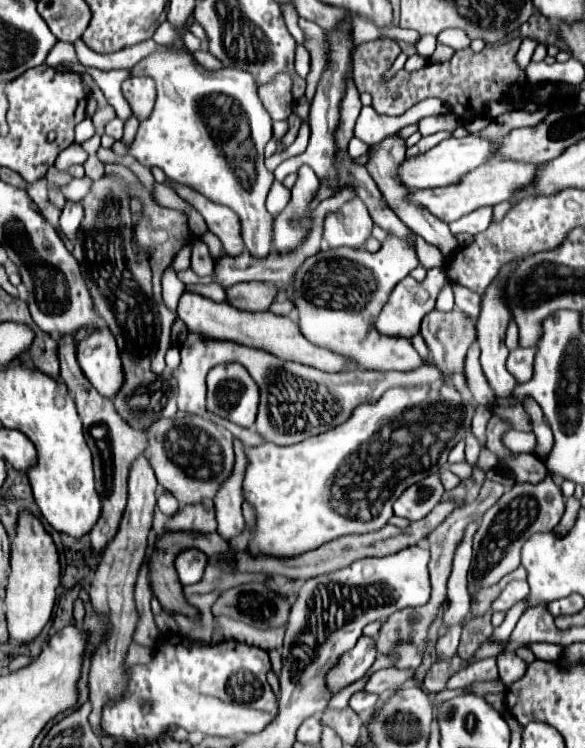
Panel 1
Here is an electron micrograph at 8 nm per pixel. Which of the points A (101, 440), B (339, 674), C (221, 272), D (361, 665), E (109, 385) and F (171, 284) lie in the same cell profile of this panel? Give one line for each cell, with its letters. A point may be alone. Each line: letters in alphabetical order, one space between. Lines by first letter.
A
B D
C
E
F

